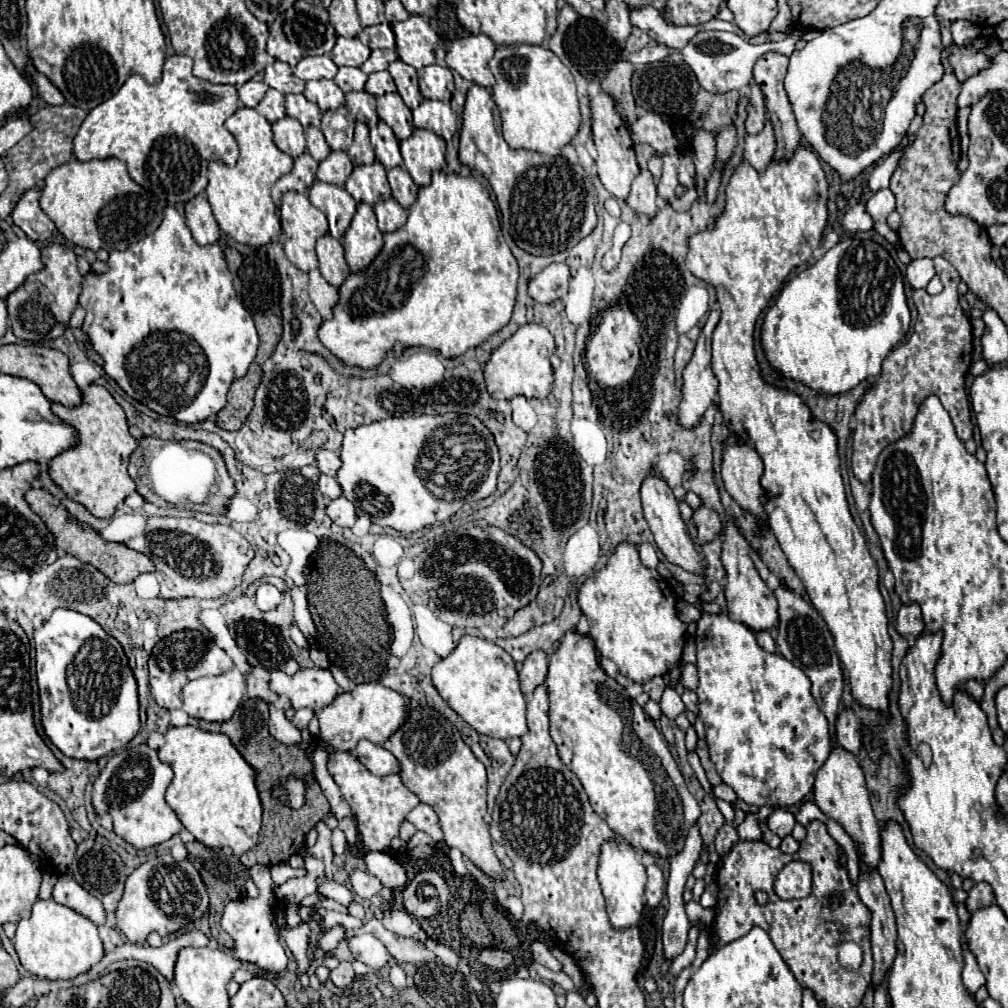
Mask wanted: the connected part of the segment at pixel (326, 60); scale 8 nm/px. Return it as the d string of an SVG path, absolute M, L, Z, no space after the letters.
M328 55L322 57L304 57L296 67L294 67L294 75L310 81L310 79L334 79L338 67L334 65L334 61Z

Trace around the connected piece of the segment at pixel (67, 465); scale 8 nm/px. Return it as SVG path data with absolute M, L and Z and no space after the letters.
M88 385L80 393L82 403L76 407L52 403L52 413L74 427L78 433L78 443L56 455L50 461L48 473L68 499L84 505L94 517L112 517L124 497L134 491L134 481L128 477L126 461L138 443L128 433L128 423L122 407L104 387Z

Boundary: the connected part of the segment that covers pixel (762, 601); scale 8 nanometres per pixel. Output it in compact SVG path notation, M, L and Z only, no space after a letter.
M728 523L724 527L724 545L722 545L722 561L726 569L726 601L728 601L728 613L734 621L746 623L754 633L758 631L770 631L778 627L778 601L774 593L766 587L766 583L760 579L760 575L754 569L754 563L748 555L748 541L736 527L736 523Z

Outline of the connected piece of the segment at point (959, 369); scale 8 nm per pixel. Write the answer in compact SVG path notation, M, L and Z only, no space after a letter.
M944 257L934 259L934 269L944 285L944 291L938 295L928 295L924 289L916 289L912 293L914 305L918 309L914 333L904 345L896 347L884 359L882 373L876 385L862 397L856 407L852 471L862 483L872 479L872 471L880 451L910 429L920 401L928 395L936 395L942 405L946 405L946 411L950 413L956 433L962 441L968 441L972 437L970 405L964 389L964 375L972 363L972 325L958 303L956 289L960 283L960 275L956 273L956 269Z

